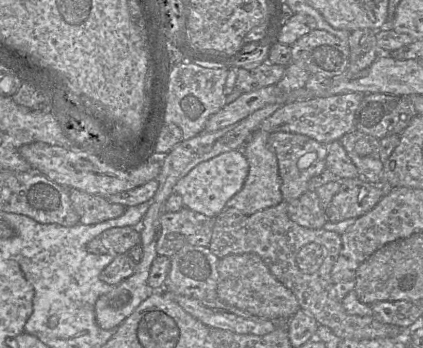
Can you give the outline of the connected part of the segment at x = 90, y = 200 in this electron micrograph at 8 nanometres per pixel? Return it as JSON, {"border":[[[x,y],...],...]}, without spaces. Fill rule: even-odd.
{"border":[[[68,189],[72,206],[84,225],[97,224],[103,221],[120,217],[126,207],[111,203],[107,198],[92,195],[78,189]]]}

